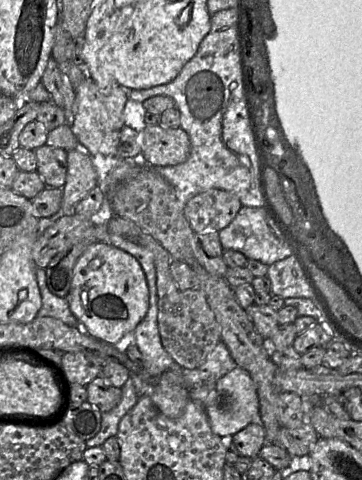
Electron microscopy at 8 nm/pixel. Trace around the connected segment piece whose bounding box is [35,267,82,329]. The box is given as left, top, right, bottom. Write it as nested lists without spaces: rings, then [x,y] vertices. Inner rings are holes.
[[[37,267],[35,274],[42,298],[42,306],[37,316],[54,317],[68,326],[82,329],[82,325],[71,312],[67,298],[59,297],[49,290],[46,282],[45,268]]]

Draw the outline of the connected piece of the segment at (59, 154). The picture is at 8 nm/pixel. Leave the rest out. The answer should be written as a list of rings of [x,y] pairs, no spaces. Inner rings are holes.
[[[43,145],[34,150],[37,157],[37,172],[47,187],[62,188],[67,176],[67,151]]]

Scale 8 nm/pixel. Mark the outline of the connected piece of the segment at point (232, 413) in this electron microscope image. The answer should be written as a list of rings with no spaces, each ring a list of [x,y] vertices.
[[[236,367],[215,383],[217,404],[205,408],[214,434],[232,437],[249,424],[259,421],[259,400],[249,373]]]

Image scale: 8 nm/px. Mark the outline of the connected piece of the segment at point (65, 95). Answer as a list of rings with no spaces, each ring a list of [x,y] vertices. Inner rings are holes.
[[[52,57],[43,74],[42,84],[58,107],[63,108],[64,111],[72,110],[75,102],[75,89]]]

